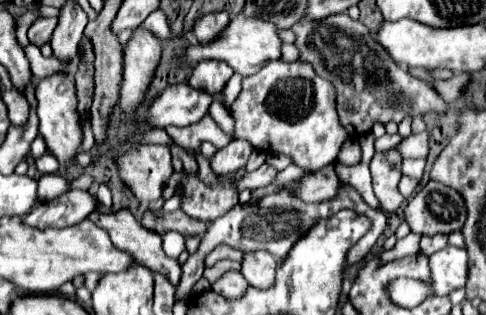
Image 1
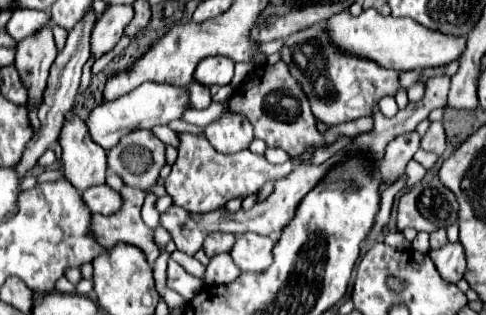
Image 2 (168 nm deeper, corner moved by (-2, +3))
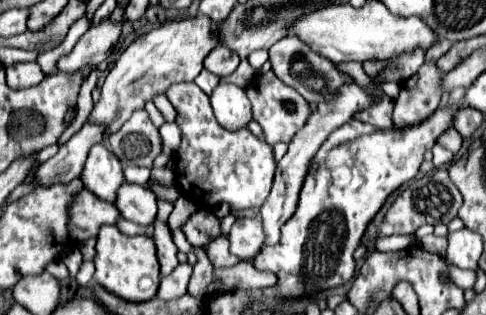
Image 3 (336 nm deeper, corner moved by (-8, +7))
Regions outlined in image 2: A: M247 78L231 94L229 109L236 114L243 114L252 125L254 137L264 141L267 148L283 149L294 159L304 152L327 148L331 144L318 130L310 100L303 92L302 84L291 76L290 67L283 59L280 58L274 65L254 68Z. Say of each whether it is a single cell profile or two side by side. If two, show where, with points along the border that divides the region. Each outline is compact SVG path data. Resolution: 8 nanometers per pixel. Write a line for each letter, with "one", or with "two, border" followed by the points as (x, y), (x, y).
A: one

